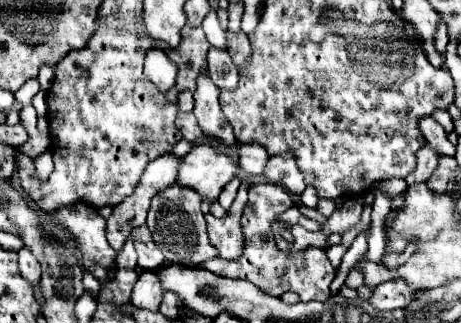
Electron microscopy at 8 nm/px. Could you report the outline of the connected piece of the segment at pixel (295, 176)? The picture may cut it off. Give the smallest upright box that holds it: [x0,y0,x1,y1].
[264,152,306,194]

